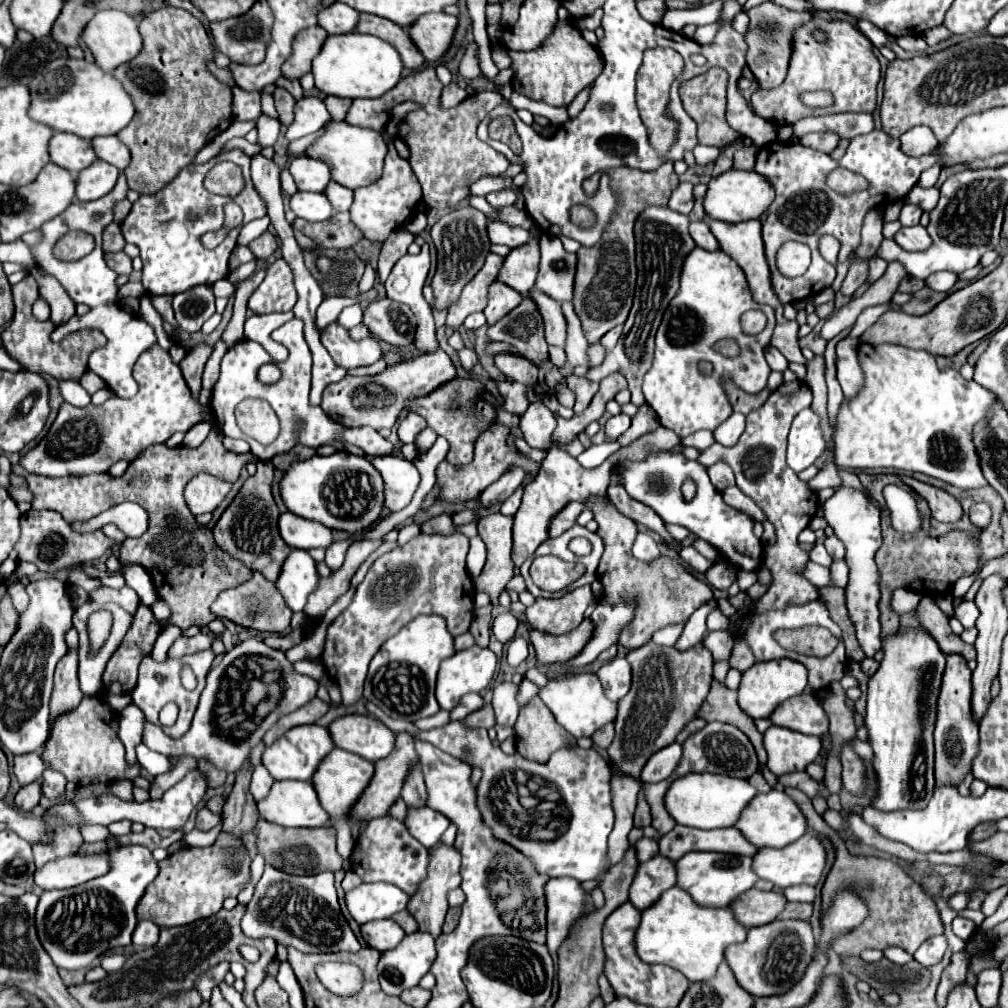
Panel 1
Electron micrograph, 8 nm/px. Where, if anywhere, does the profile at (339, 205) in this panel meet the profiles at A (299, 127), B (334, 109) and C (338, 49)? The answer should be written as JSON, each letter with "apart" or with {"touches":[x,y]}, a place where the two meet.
{"A":"apart","B":"apart","C":"apart"}

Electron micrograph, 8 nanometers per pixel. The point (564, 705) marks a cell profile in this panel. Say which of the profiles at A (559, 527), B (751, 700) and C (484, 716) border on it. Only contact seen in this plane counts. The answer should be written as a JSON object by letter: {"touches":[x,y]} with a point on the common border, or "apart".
{"A":"apart","B":"apart","C":"apart"}

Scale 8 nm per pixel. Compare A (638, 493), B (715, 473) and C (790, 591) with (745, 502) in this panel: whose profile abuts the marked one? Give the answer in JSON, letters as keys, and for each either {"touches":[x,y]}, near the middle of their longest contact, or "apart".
{"A":{"touches":[734,507]},"B":{"touches":[727,487]},"C":{"touches":[752,501]}}

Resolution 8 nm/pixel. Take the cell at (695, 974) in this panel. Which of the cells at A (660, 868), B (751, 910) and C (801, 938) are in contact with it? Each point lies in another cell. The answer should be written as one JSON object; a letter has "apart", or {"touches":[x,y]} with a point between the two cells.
{"A":{"touches":[658,898]},"B":{"touches":[736,918]},"C":{"touches":[734,944]}}

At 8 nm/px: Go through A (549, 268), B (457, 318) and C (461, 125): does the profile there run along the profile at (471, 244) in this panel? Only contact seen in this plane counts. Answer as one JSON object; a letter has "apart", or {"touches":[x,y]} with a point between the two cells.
{"A":"apart","B":{"touches":[468,282]},"C":{"touches":[451,208]}}

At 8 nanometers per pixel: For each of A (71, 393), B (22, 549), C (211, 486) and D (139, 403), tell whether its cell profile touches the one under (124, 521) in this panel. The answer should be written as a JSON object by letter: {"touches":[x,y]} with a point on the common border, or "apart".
{"A":"apart","B":{"touches":[82,532]},"C":"apart","D":"apart"}

